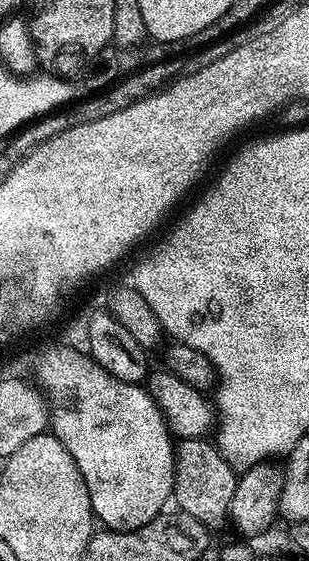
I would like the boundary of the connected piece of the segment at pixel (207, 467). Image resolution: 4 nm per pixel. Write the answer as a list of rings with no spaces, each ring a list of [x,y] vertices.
[[[206,437],[185,438],[175,446],[175,489],[173,502],[180,511],[196,517],[211,532],[229,522],[237,471],[223,459],[218,445]]]

